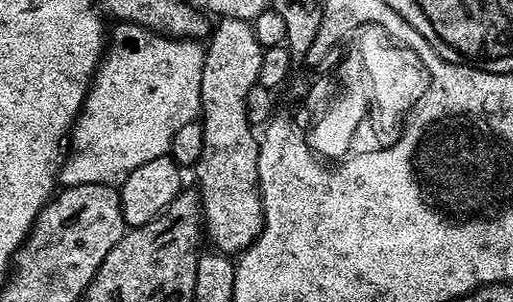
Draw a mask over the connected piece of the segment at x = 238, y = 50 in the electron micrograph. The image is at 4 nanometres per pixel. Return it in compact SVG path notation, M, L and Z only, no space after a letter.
M225 17L214 22L203 54L199 111L205 147L201 159L193 166L193 173L199 176L197 192L203 198L206 240L211 240L218 252L228 255L238 255L248 249L263 229L257 175L259 137L247 118L247 96L252 87L259 84L263 51L252 22Z

